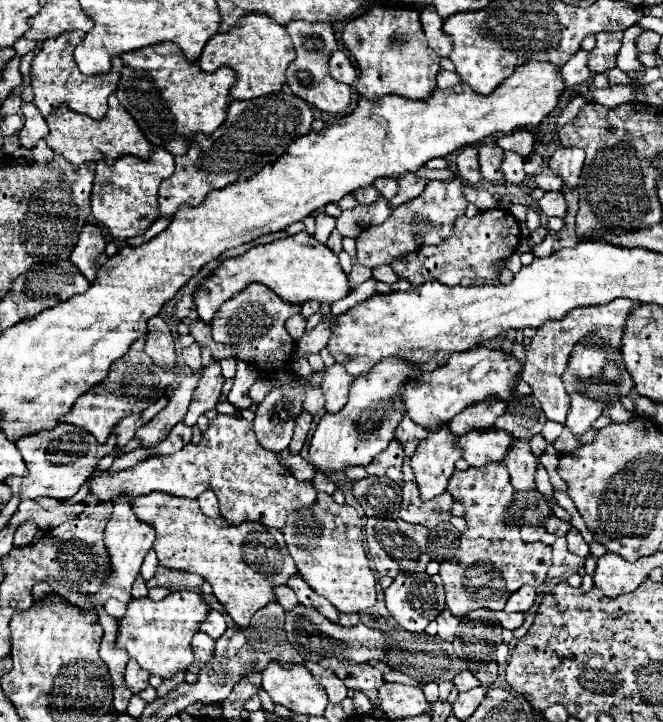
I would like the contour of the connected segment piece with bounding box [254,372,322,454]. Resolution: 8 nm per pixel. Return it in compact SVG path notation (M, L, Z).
M310 374L304 378L304 384L280 386L266 394L266 398L258 404L254 418L254 432L262 448L272 452L282 452L288 448L294 420L304 410L304 386L318 386L322 382L322 374Z

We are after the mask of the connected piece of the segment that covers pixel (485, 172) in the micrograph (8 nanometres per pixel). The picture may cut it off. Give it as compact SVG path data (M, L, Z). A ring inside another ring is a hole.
M486 142L478 146L478 162L480 162L480 172L484 180L490 182L502 182L504 178L500 176L500 156L504 150L496 142Z

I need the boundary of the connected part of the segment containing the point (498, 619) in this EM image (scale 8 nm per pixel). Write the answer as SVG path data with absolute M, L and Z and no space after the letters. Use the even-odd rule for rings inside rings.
M492 612L492 620L496 624L500 624L502 628L506 628L506 630L516 630L524 622L524 614L522 612L514 612L514 614L508 614L508 612Z

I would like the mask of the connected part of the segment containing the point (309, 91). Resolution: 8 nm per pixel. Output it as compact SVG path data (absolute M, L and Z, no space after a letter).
M296 20L296 22L290 22L286 26L286 30L296 48L296 60L286 70L288 86L292 88L292 92L322 112L330 112L330 114L344 112L352 104L352 88L332 80L332 76L328 72L328 60L330 60L332 52L338 50L338 42L334 38L332 24L328 24L328 22L312 24L312 22Z

